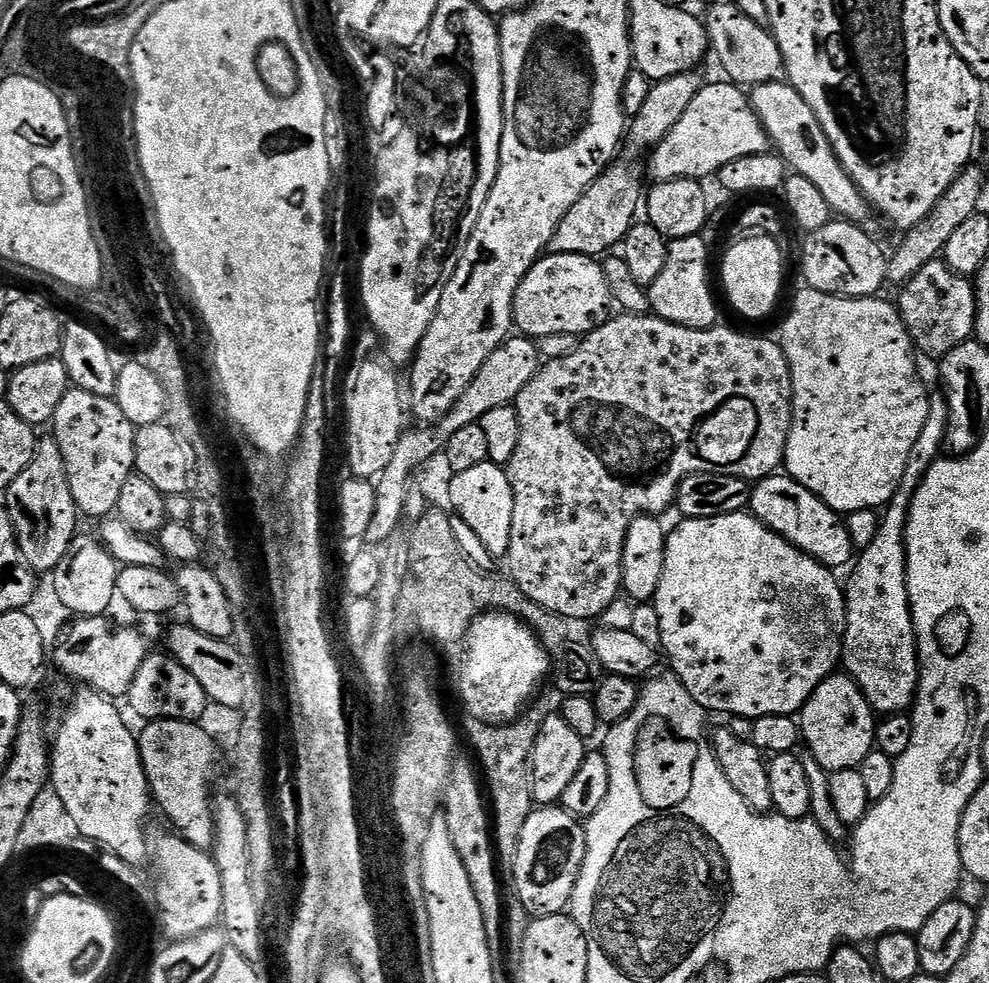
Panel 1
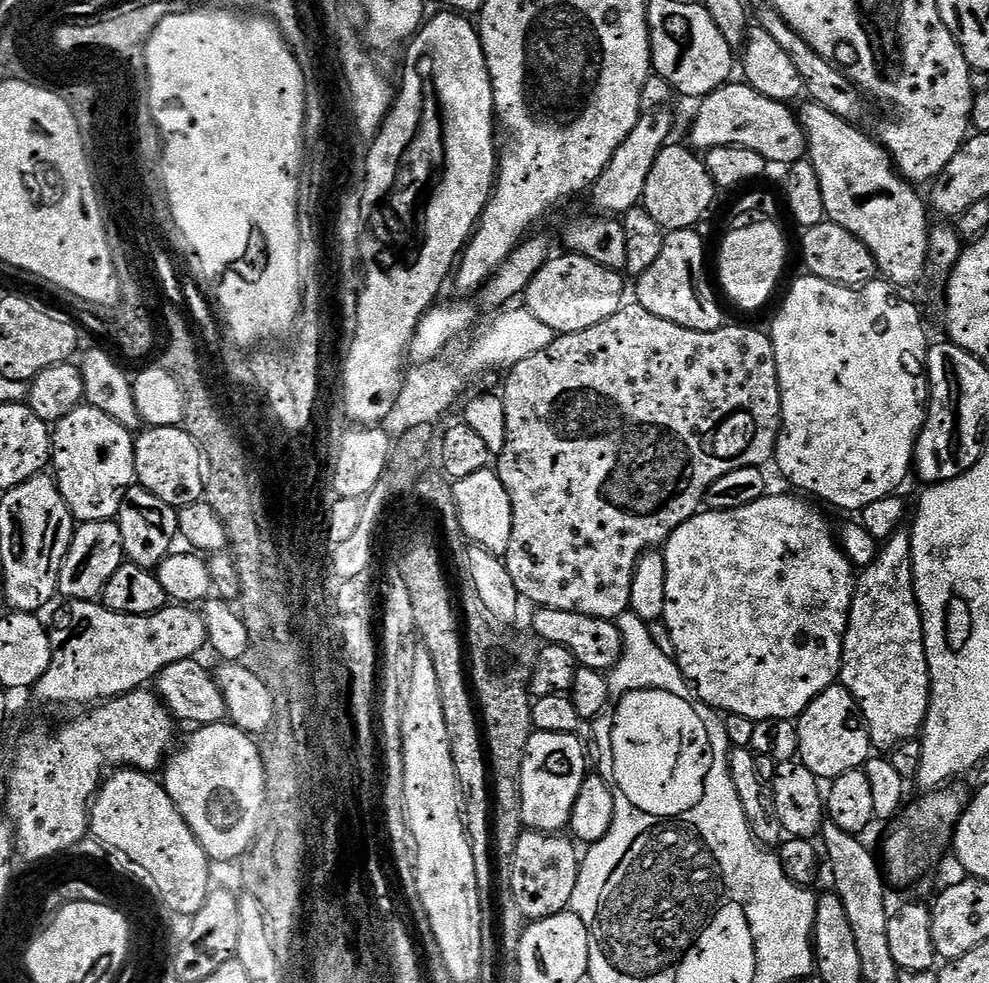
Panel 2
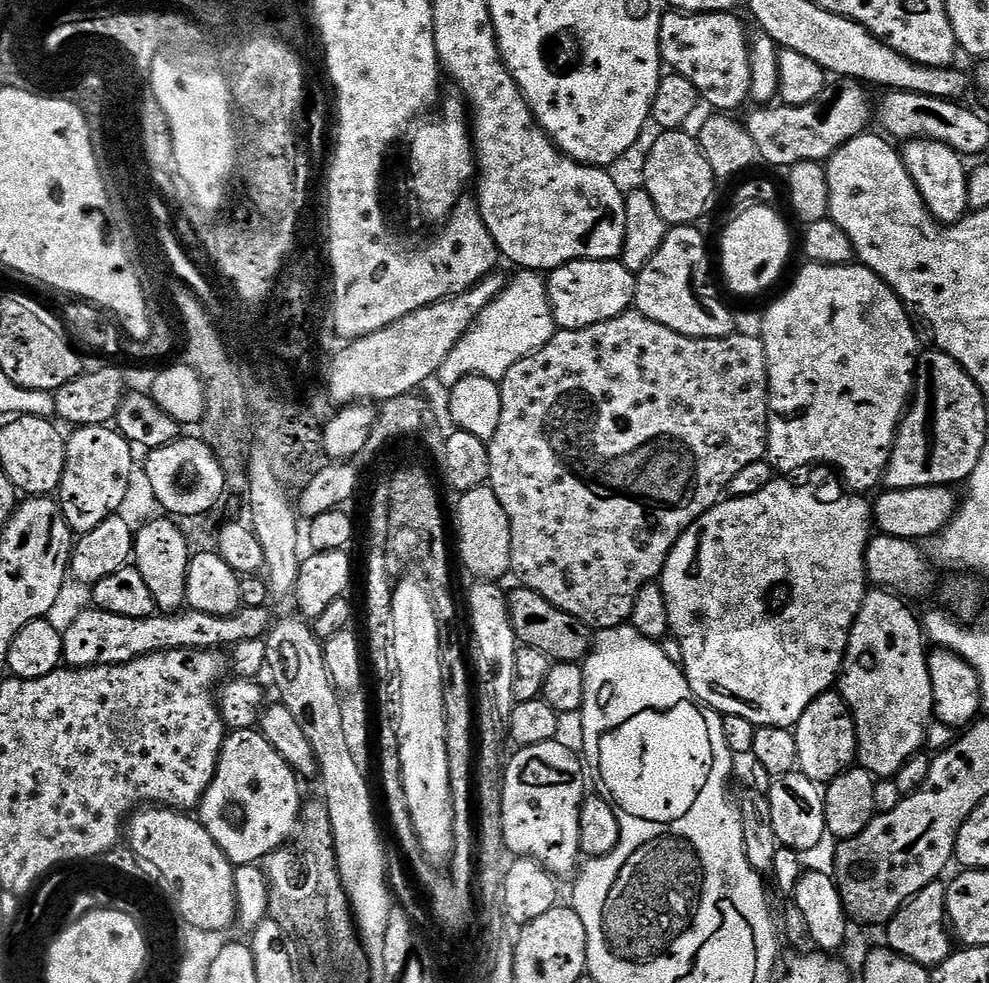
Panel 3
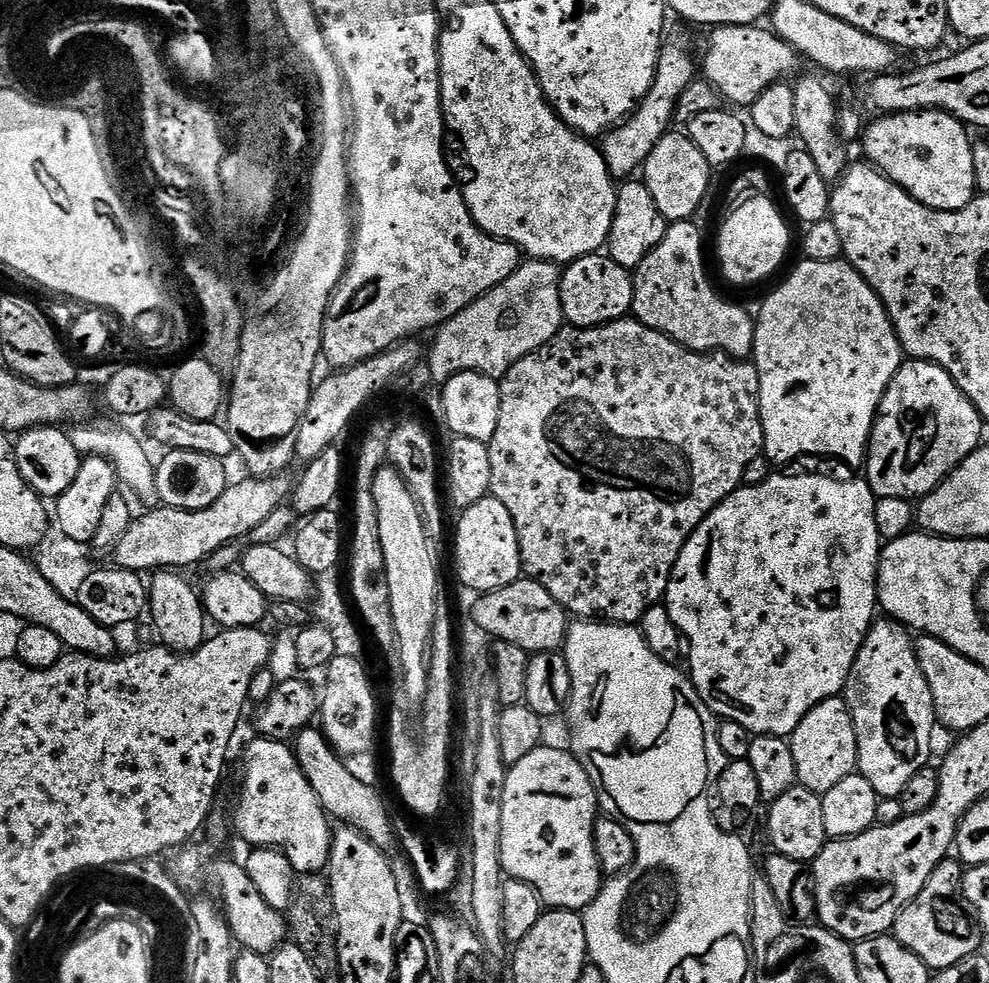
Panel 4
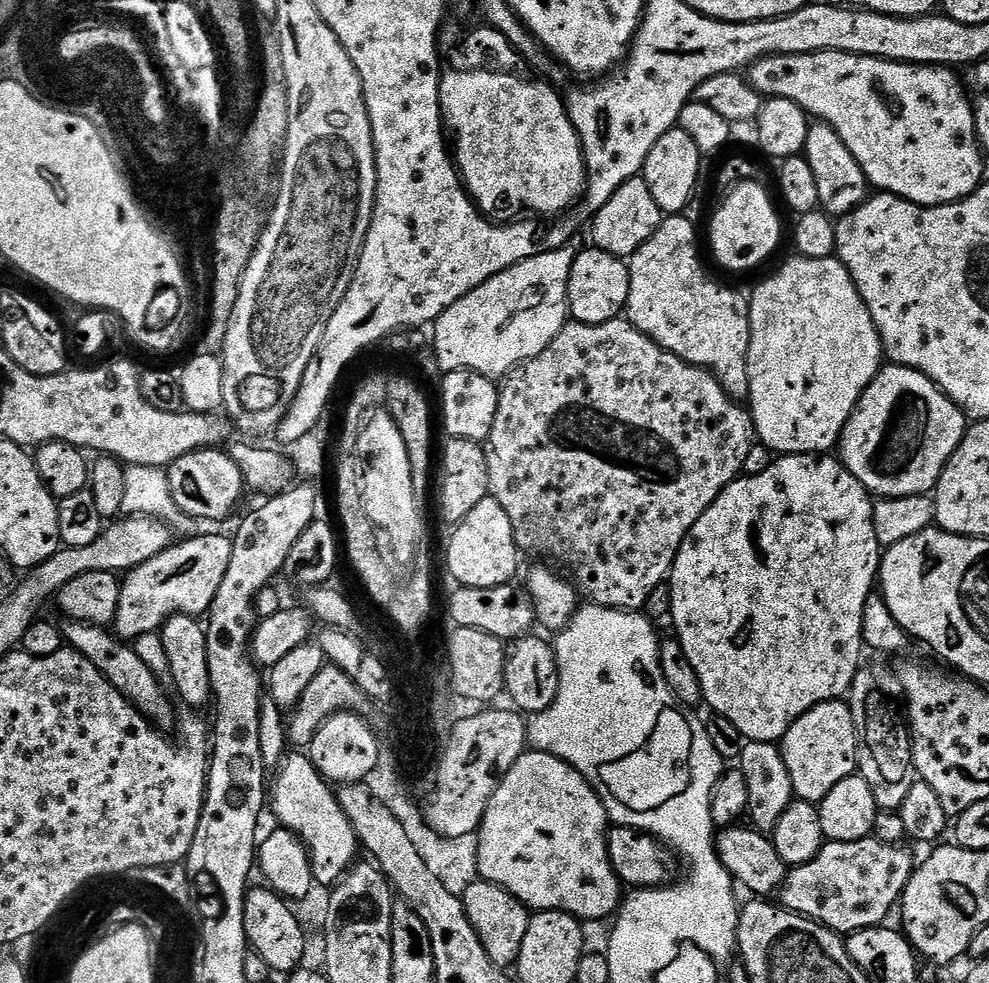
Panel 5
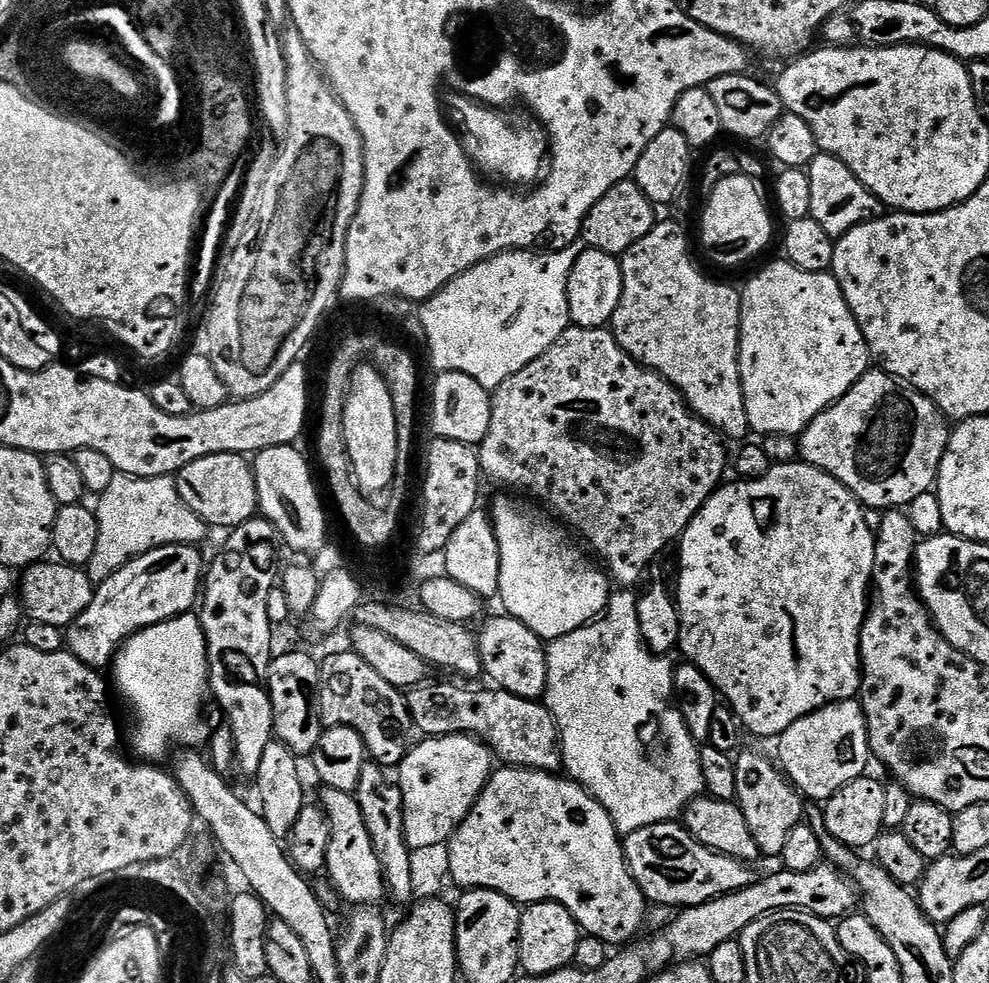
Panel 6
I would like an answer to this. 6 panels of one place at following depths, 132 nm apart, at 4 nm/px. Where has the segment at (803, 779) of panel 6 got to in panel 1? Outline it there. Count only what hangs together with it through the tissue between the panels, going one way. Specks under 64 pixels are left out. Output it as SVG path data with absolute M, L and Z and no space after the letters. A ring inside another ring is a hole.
M847 674L826 677L800 709L798 723L807 751L818 758L818 766L822 766L829 774L847 768L859 768L866 754L874 751L877 717L860 687Z

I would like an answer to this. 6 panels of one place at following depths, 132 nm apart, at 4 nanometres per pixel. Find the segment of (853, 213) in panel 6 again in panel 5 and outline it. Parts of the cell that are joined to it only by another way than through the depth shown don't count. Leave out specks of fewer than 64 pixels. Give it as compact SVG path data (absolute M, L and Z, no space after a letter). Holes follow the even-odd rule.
M823 122L813 123L809 127L802 155L810 162L810 170L814 170L814 186L820 203L819 211L833 218L851 216L852 211L868 199L870 185L866 174L862 166L858 166L854 154L846 150L846 144L838 138L833 128L829 128Z

